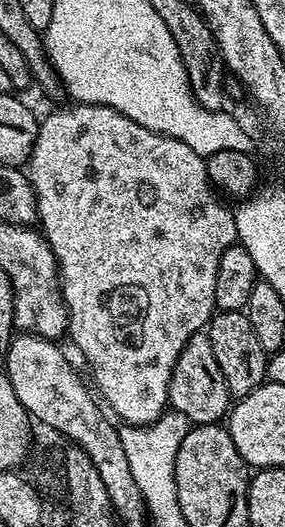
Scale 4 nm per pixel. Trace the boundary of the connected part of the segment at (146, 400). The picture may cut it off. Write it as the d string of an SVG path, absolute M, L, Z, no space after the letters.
M74 103L71 106L71 109L58 109L55 113L48 114L46 118L44 116L41 118L38 138L34 149L30 152L28 176L30 186L33 187L38 200L40 232L58 261L58 280L62 283L62 298L68 315L66 324L68 337L74 340L75 347L86 356L86 361L94 372L94 381L98 384L97 392L100 397L102 392L101 400L108 409L110 404L109 412L119 422L127 426L151 425L167 408L170 376L176 367L176 359L180 359L180 351L184 351L192 334L205 330L210 318L216 312L214 296L220 255L224 255L224 251L228 251L228 247L238 240L234 213L231 206L225 205L227 202L210 184L205 160L200 155L196 155L196 151L192 151L188 143L180 143L180 139L172 139L162 133L148 131L148 127L140 127L140 123L120 115L120 111L103 105Z

